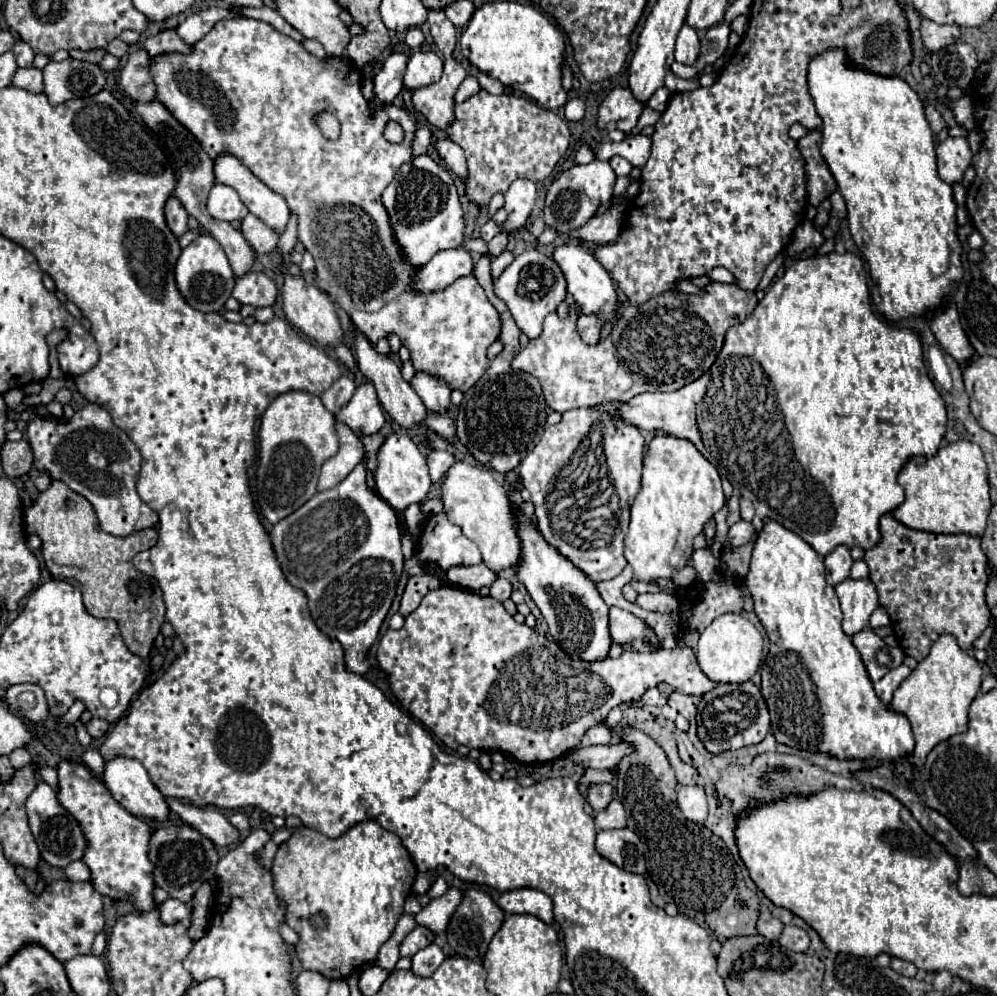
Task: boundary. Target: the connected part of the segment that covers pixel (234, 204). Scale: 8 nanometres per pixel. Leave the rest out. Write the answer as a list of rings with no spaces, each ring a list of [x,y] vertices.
[[[215,184],[211,188],[209,200],[207,200],[207,210],[213,218],[227,220],[227,222],[243,220],[243,216],[249,214],[249,210],[241,202],[237,190],[231,186],[225,186],[225,184]]]

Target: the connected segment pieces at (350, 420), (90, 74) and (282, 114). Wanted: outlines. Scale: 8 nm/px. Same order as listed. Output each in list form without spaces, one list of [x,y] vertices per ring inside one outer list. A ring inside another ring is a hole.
[[[363,382],[357,386],[351,402],[337,414],[337,418],[347,424],[357,436],[359,434],[375,434],[385,424],[383,408],[377,400],[375,386],[371,382]]]
[[[49,60],[43,68],[43,86],[51,104],[61,104],[63,100],[97,94],[105,86],[105,74],[97,64],[85,60]]]
[[[237,18],[237,20],[221,20],[217,22],[209,34],[205,34],[197,44],[193,44],[193,52],[189,56],[185,54],[161,54],[151,62],[151,76],[155,78],[157,84],[157,100],[161,104],[165,104],[165,108],[199,140],[199,144],[203,146],[203,150],[209,154],[211,160],[217,160],[221,154],[233,154],[235,158],[241,160],[243,166],[247,166],[265,186],[269,186],[273,192],[281,194],[289,206],[289,210],[297,216],[299,226],[297,226],[297,236],[299,242],[303,242],[303,246],[311,252],[311,256],[315,258],[315,282],[317,282],[317,270],[319,270],[319,288],[323,292],[327,292],[331,296],[333,302],[337,302],[351,318],[351,322],[355,324],[355,330],[359,330],[371,344],[377,344],[379,338],[387,338],[389,334],[397,334],[403,342],[403,346],[411,352],[413,358],[413,368],[415,372],[427,372],[429,376],[435,376],[443,382],[447,382],[447,386],[451,390],[461,390],[467,392],[481,376],[483,372],[489,368],[489,358],[487,358],[487,348],[497,340],[499,332],[501,332],[501,320],[497,310],[493,308],[493,304],[487,300],[481,284],[475,280],[475,276],[463,276],[459,280],[455,280],[455,284],[437,290],[437,292],[429,292],[429,294],[419,294],[413,292],[413,268],[409,260],[403,256],[401,246],[395,240],[393,234],[393,226],[389,220],[389,214],[381,202],[381,194],[387,188],[387,184],[393,180],[393,176],[397,174],[397,170],[401,168],[401,164],[411,162],[413,160],[413,152],[411,152],[411,144],[415,138],[415,120],[403,110],[403,108],[391,108],[391,106],[381,106],[381,108],[371,108],[371,104],[363,98],[361,94],[361,70],[355,68],[355,64],[349,66],[351,60],[345,60],[341,56],[325,56],[325,58],[317,58],[311,52],[307,52],[303,48],[301,42],[295,42],[293,38],[279,34],[273,26],[259,22],[259,20],[251,20],[251,18]],[[319,110],[327,110],[333,112],[341,124],[341,134],[337,140],[325,140],[323,134],[319,132],[317,124],[315,124],[315,116],[319,114]],[[389,120],[397,120],[403,130],[405,130],[405,140],[401,144],[391,144],[383,138],[383,128]]]

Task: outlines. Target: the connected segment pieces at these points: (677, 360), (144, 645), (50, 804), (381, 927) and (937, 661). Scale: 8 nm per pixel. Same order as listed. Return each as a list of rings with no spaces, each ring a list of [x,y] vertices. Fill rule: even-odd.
[[[711,282],[709,286],[705,286],[705,294],[701,296],[689,296],[677,290],[669,290],[661,296],[651,298],[649,302],[641,306],[621,304],[619,318],[615,320],[609,336],[603,338],[595,346],[587,346],[581,342],[575,328],[575,322],[581,312],[579,312],[579,306],[575,306],[571,308],[569,318],[565,320],[561,320],[557,314],[547,316],[543,322],[541,336],[535,340],[529,340],[529,344],[515,356],[513,368],[533,374],[541,382],[549,408],[561,414],[571,408],[589,408],[595,404],[615,402],[615,400],[623,402],[641,392],[679,390],[691,384],[693,380],[701,378],[711,368],[719,350],[723,348],[727,328],[745,322],[745,318],[755,310],[755,306],[757,306],[755,292],[741,290],[737,284]]]
[[[53,480],[51,486],[39,494],[37,502],[33,506],[25,508],[25,524],[27,524],[29,534],[33,534],[33,532],[39,534],[39,538],[43,542],[41,550],[43,550],[45,566],[51,572],[51,576],[57,580],[75,584],[83,594],[87,612],[93,614],[95,618],[113,618],[119,624],[119,630],[121,630],[121,636],[123,636],[127,648],[133,650],[135,656],[147,658],[147,654],[153,646],[153,640],[159,634],[165,621],[165,602],[161,600],[161,590],[159,590],[157,582],[153,578],[145,576],[143,572],[139,572],[131,560],[137,552],[155,546],[157,530],[147,528],[147,530],[139,530],[139,532],[133,532],[123,538],[103,532],[91,502],[87,498],[83,498],[81,494],[73,492],[71,488],[67,488],[67,484],[63,484],[59,480]]]
[[[45,782],[37,784],[37,788],[33,790],[33,794],[27,800],[27,816],[29,816],[31,832],[37,840],[39,850],[41,850],[41,858],[47,864],[57,866],[57,868],[65,868],[73,860],[83,858],[85,848],[87,848],[85,834],[83,834],[79,822],[59,804],[57,792],[49,784],[45,784]]]
[[[365,820],[351,826],[339,838],[327,838],[325,834],[305,826],[297,828],[289,838],[289,844],[283,842],[279,846],[271,874],[277,898],[287,904],[285,922],[299,934],[295,950],[303,970],[315,970],[329,980],[343,980],[357,972],[361,964],[373,962],[381,944],[385,944],[393,934],[393,928],[403,914],[403,902],[411,894],[417,878],[417,868],[399,836],[385,830],[375,820]]]
[[[943,634],[931,648],[929,656],[899,684],[893,692],[891,710],[903,714],[915,736],[915,748],[907,756],[907,762],[921,768],[927,754],[943,740],[967,730],[967,710],[981,688],[981,666],[969,654],[965,654],[951,634]]]

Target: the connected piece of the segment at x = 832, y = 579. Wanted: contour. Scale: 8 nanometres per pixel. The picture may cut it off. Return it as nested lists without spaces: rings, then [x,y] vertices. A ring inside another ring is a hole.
[[[837,546],[831,554],[825,556],[825,568],[827,568],[827,582],[831,586],[837,586],[839,582],[843,582],[845,578],[849,578],[849,570],[851,570],[853,558],[849,554],[847,546]]]

